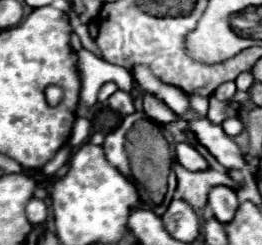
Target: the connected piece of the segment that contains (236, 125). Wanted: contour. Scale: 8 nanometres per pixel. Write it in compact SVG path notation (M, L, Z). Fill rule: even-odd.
M227 118L223 124L223 130L225 130L225 134L227 136L237 136L237 134L241 134L243 132L243 122L241 122L241 118Z

